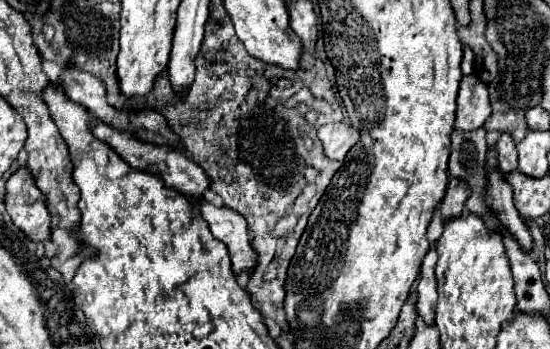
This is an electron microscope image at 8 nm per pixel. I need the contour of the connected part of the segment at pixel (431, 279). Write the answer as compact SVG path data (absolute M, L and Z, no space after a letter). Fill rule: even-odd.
M432 244L430 252L426 254L422 262L420 282L418 282L418 302L416 302L416 310L426 324L434 322L434 310L436 310L436 300L438 300L436 276L434 276L436 262L438 262L438 252L436 252L436 244Z

